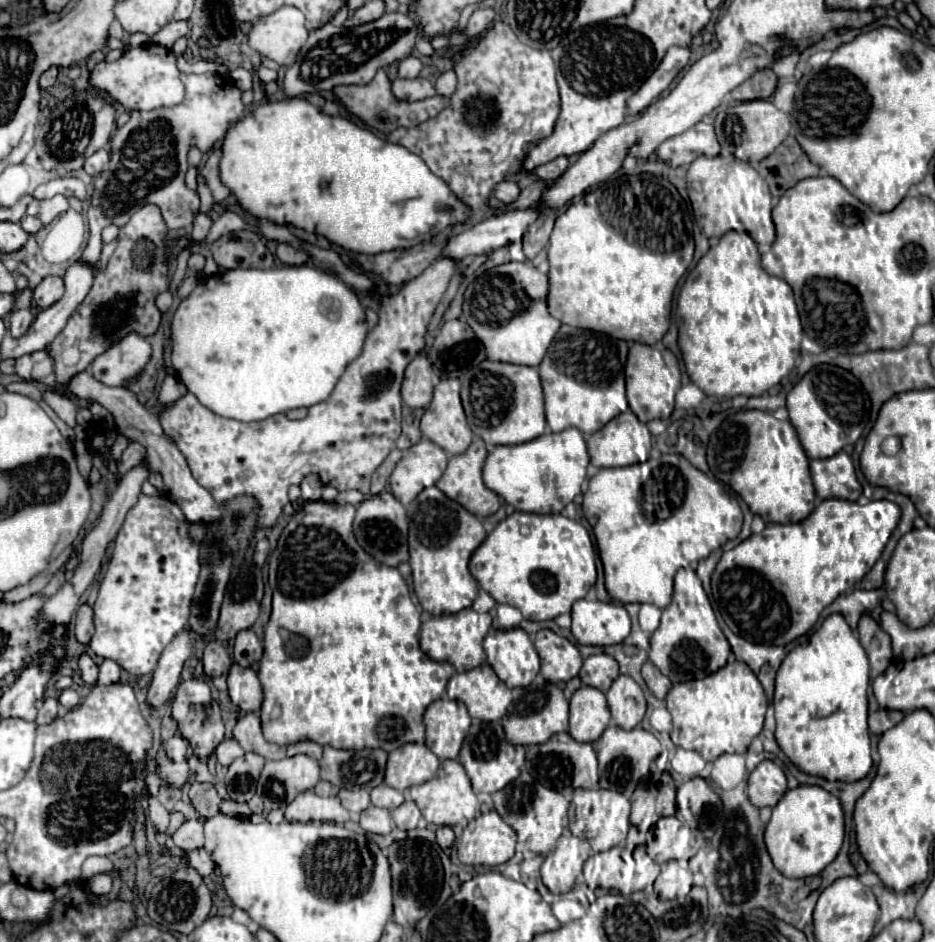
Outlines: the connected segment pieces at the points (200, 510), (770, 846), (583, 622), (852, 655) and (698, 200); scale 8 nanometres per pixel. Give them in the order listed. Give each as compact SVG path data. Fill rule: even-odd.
M81 371L77 373L67 385L65 385L65 391L69 395L73 395L75 399L79 401L89 401L89 403L101 403L113 417L115 417L115 423L117 423L117 429L121 435L129 437L131 441L139 441L145 449L147 449L147 467L149 471L155 471L163 477L163 491L167 493L167 497L171 501L175 501L187 521L215 521L215 517L219 517L219 505L215 503L215 499L211 497L211 493L207 489L203 489L191 475L189 467L187 467L187 461L185 457L179 453L179 449L175 447L175 443L163 433L161 425L159 425L159 413L163 407L169 407L173 401L177 401L179 397L183 397L183 393L187 393L187 387L173 375L167 375L163 385L161 385L161 391L159 391L159 403L155 409L149 409L145 405L141 405L135 397L135 393L123 389L123 387L109 387L109 385L103 385L101 381L97 381L89 371Z
M799 785L797 789L789 789L783 795L783 801L779 801L779 805L773 807L771 821L767 823L765 829L765 845L773 859L773 865L785 877L795 877L795 879L819 875L837 857L843 845L843 837L845 837L845 817L843 817L841 801L817 785Z
M595 589L573 605L571 631L581 645L617 645L631 631L631 619L623 605L601 603Z
M833 613L811 635L809 643L792 649L779 667L773 707L777 719L775 737L783 753L801 771L827 781L863 779L873 767L868 727L868 688L867 653L853 635L845 617Z
M721 155L714 158L699 157L687 169L685 189L687 189L687 199L691 203L695 221L705 235L709 233L709 235L721 237L731 227L735 231L749 233L755 243L771 245L775 241L775 225L771 219L773 203L771 203L769 185L745 161L735 157L730 158L727 159Z

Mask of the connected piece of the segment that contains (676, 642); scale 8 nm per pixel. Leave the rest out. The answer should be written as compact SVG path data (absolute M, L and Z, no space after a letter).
M691 567L679 569L675 575L673 601L663 609L661 625L651 637L651 663L673 683L683 683L691 679L703 679L719 671L727 663L729 653L731 647L727 643L727 637L719 629L717 617L697 573Z

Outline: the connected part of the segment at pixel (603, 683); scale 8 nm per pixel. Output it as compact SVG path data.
M605 653L591 655L585 659L579 677L585 685L591 685L605 693L611 687L611 683L619 677L619 663Z

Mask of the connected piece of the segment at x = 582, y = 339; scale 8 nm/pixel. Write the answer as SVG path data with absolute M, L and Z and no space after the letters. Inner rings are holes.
M561 325L545 359L539 365L539 375L541 375L541 383L543 383L543 395L545 395L545 415L547 415L549 429L563 431L567 427L575 427L583 433L597 433L599 429L603 429L603 425L607 425L607 421L611 421L619 413L625 413L629 409L627 397L625 397L625 361L627 361L627 343L625 341L613 339L603 333Z

